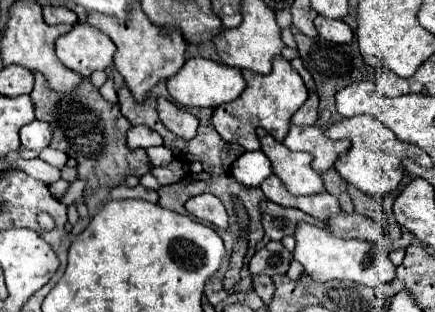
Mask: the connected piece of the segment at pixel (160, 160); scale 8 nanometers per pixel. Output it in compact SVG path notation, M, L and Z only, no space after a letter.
M160 145L160 147L152 147L152 149L148 149L146 153L148 153L148 157L150 157L150 161L152 161L152 165L154 165L154 167L170 165L170 163L172 163L172 159L174 159L172 151L170 151L168 147L164 147L164 145Z

